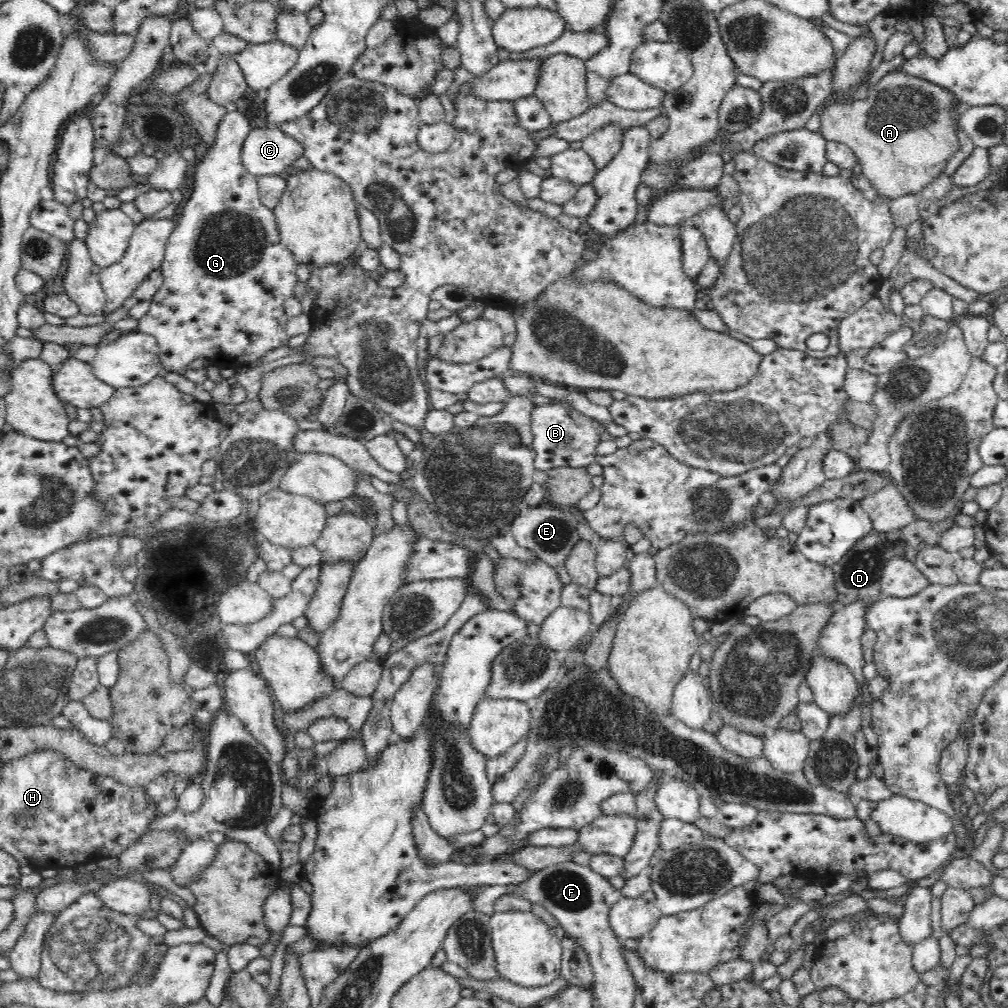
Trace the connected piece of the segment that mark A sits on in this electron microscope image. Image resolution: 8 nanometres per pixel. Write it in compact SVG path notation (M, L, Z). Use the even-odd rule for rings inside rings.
M899 69L883 76L867 93L863 100L828 106L821 116L822 136L847 144L854 151L879 199L921 193L960 150L956 132L961 114L956 108L962 102L948 89Z

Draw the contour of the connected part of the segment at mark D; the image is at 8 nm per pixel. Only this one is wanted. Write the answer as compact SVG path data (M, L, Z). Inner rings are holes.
M953 517L946 518L946 520L938 522L938 524L928 520L915 520L901 530L890 532L872 530L870 534L864 535L838 564L831 566L835 573L839 606L853 604L857 601L870 606L879 599L884 598L881 595L880 578L882 578L881 572L884 570L886 562L890 562L892 558L898 556L914 561L920 550L924 550L928 546L939 546L942 532L946 532L948 528L952 528L954 525L956 525L956 521L954 521Z

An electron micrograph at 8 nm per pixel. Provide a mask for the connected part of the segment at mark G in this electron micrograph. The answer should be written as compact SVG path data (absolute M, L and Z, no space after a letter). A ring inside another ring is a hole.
M229 109L224 115L224 119L221 121L218 131L216 131L216 140L214 140L212 150L207 152L201 162L195 166L193 191L187 202L185 202L183 213L178 220L178 224L176 224L176 228L170 234L168 244L166 244L164 260L161 266L164 282L160 290L152 297L149 311L139 320L140 323L136 332L148 334L150 337L156 338L159 347L159 360L162 367L168 372L184 375L188 365L199 358L208 360L211 366L218 367L218 369L227 367L236 370L259 360L264 354L270 353L270 350L277 350L278 348L287 346L291 338L286 333L289 317L284 312L284 302L287 298L292 297L294 290L296 290L296 284L299 281L296 275L298 263L294 259L294 254L280 240L274 211L262 204L257 178L244 168L241 159L242 143L251 131L250 127L248 116L244 112L238 111L238 109Z

